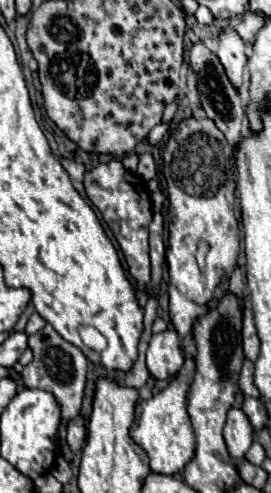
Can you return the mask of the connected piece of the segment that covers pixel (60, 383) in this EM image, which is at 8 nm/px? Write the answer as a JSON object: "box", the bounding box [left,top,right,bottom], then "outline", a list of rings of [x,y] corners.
{"box":[23,326,87,440],"outline":[[[45,326],[41,332],[29,336],[29,348],[33,350],[33,362],[23,368],[23,382],[27,388],[45,388],[61,400],[61,410],[63,410],[63,422],[59,428],[59,440],[65,440],[65,428],[67,422],[79,414],[81,410],[81,400],[83,400],[83,390],[85,390],[85,374],[87,374],[87,360],[81,354],[79,348],[73,348],[73,344],[61,340],[53,326]]]}

